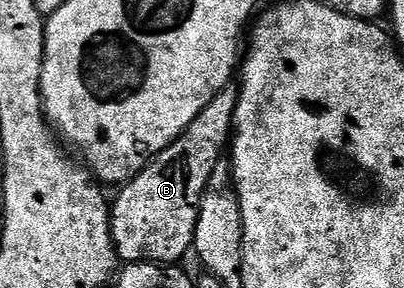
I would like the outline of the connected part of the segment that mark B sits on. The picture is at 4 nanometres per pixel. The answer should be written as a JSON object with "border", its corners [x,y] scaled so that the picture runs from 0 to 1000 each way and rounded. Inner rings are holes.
{"border":[[[554,309],[493,399],[470,427],[448,476],[428,486],[391,545],[381,545],[347,601],[322,611],[319,625],[297,646],[300,674],[277,688],[270,743],[270,813],[280,819],[280,861],[302,910],[371,906],[379,920],[418,920],[438,906],[478,861],[483,774],[493,760],[498,681],[512,649],[512,622],[522,622],[522,594],[532,594],[532,566],[550,556],[554,524],[572,490],[577,403],[587,368],[587,309]]]}

